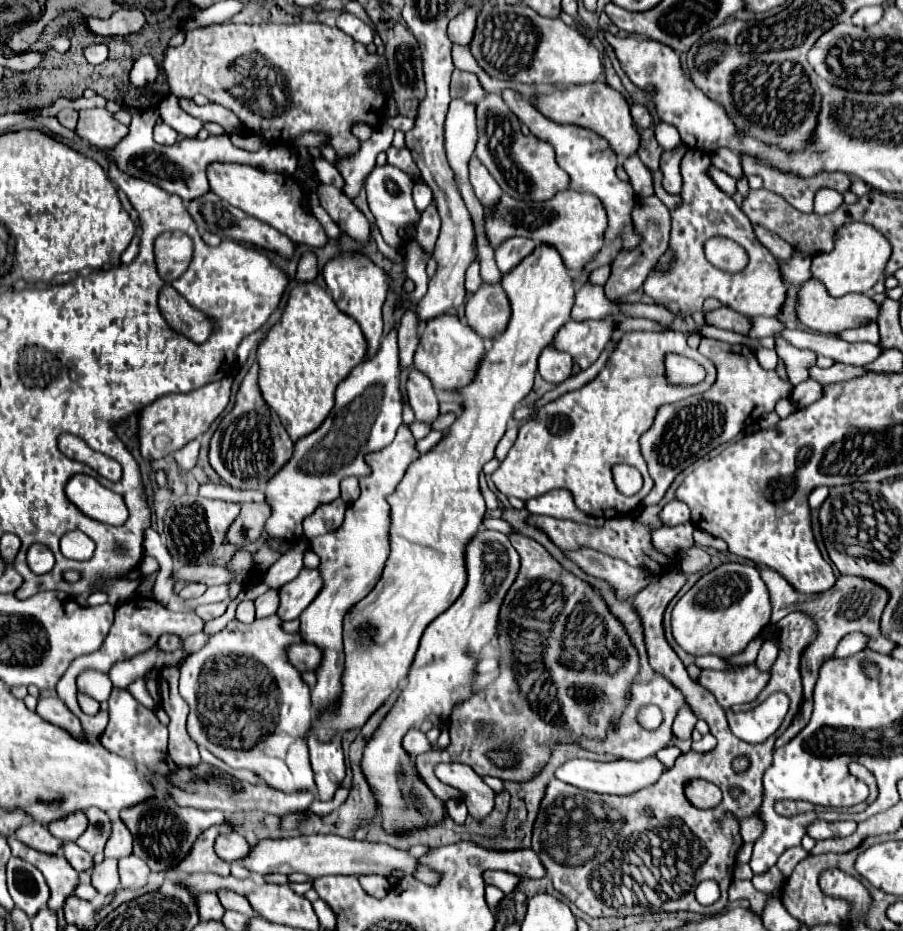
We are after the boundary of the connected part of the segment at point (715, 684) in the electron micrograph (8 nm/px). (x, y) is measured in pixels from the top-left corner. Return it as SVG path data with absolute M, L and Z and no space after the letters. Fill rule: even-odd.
M748 664L730 672L702 670L698 684L710 690L718 704L730 712L734 704L748 704L756 700L760 690L768 684L768 678L770 674L762 674L754 664Z

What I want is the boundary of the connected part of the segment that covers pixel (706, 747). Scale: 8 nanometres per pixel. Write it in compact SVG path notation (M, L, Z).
M706 734L700 742L692 742L694 752L710 752L714 750L714 746L716 746L716 738L712 734Z

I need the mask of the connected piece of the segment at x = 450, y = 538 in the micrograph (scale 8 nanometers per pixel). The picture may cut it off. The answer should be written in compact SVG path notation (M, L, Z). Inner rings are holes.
M538 246L528 258L524 258L512 272L502 278L502 288L508 294L512 316L508 320L506 330L498 334L492 340L492 346L484 352L474 380L462 390L456 390L456 394L462 396L462 414L456 416L456 422L448 428L444 438L432 450L418 456L408 466L402 482L388 496L392 520L390 556L376 588L364 600L360 600L344 618L346 662L342 674L342 692L336 702L330 704L326 710L320 710L312 722L312 734L320 742L340 738L342 734L360 730L366 724L366 720L398 688L398 682L408 676L424 628L446 608L450 608L466 586L464 548L478 532L486 512L484 498L478 488L478 474L482 466L494 458L494 448L504 436L514 408L532 390L536 360L542 348L546 348L554 340L554 334L570 320L570 310L574 304L574 280L568 276L560 254L552 246Z

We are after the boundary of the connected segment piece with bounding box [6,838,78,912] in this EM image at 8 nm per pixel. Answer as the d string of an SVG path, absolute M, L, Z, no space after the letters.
M6 838L6 840L14 856L34 864L44 874L52 894L48 900L48 906L50 910L60 912L66 896L72 894L74 888L78 886L78 872L66 862L62 854L42 854L40 850L30 850L30 846L22 844L16 838Z

